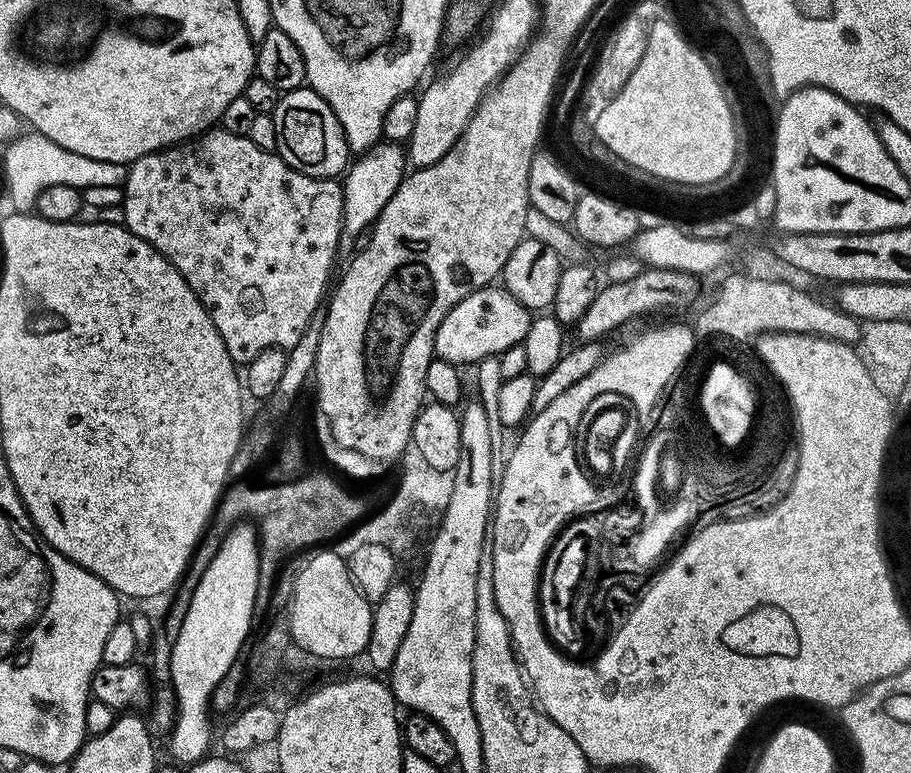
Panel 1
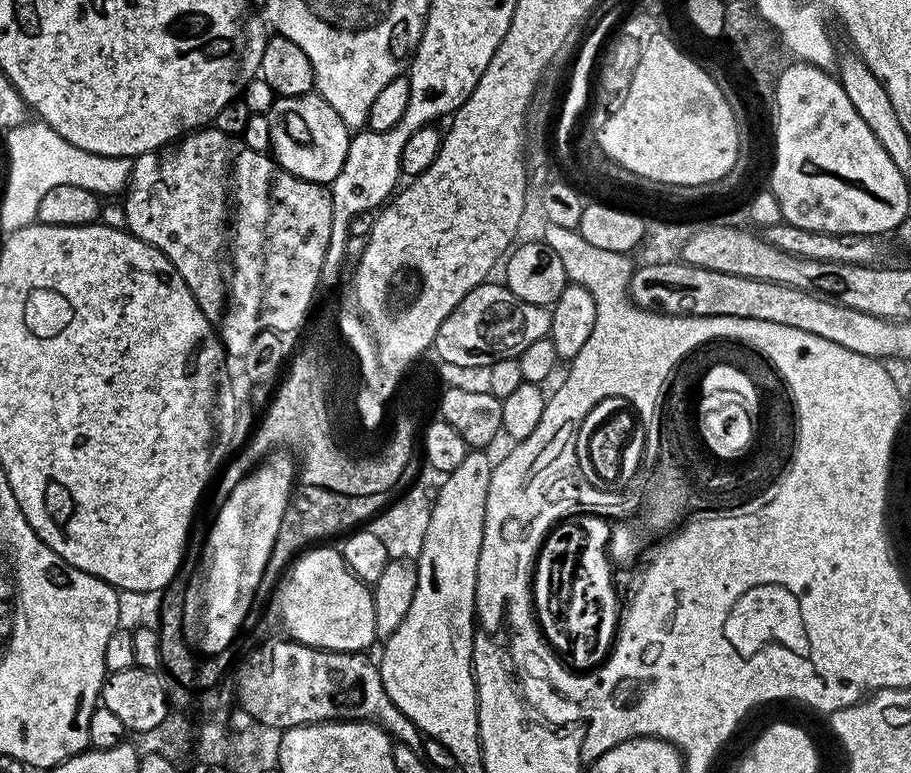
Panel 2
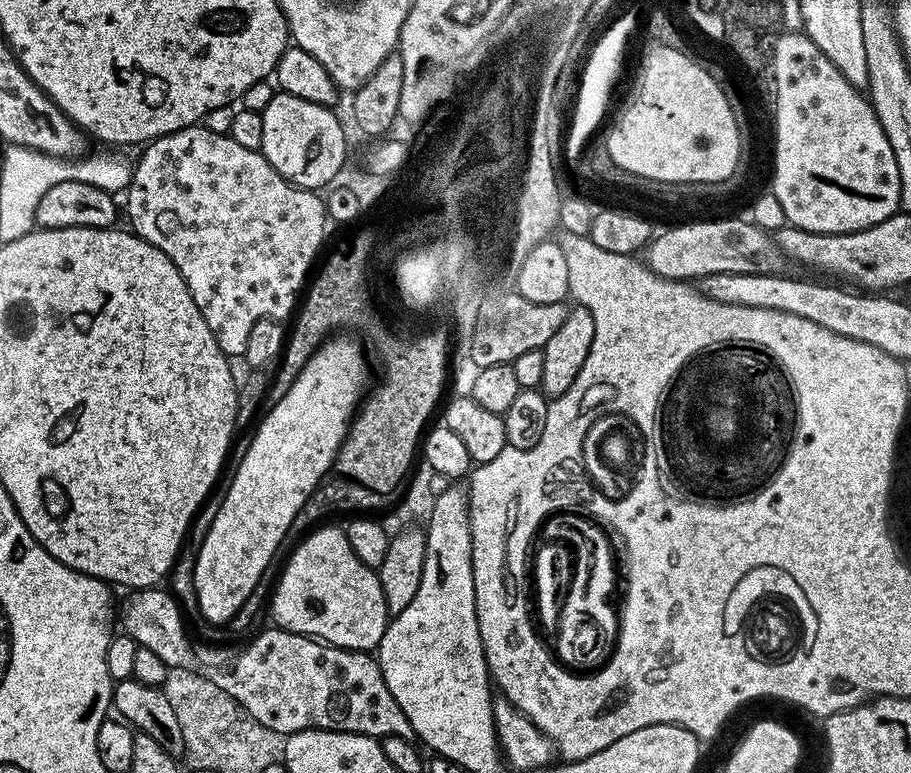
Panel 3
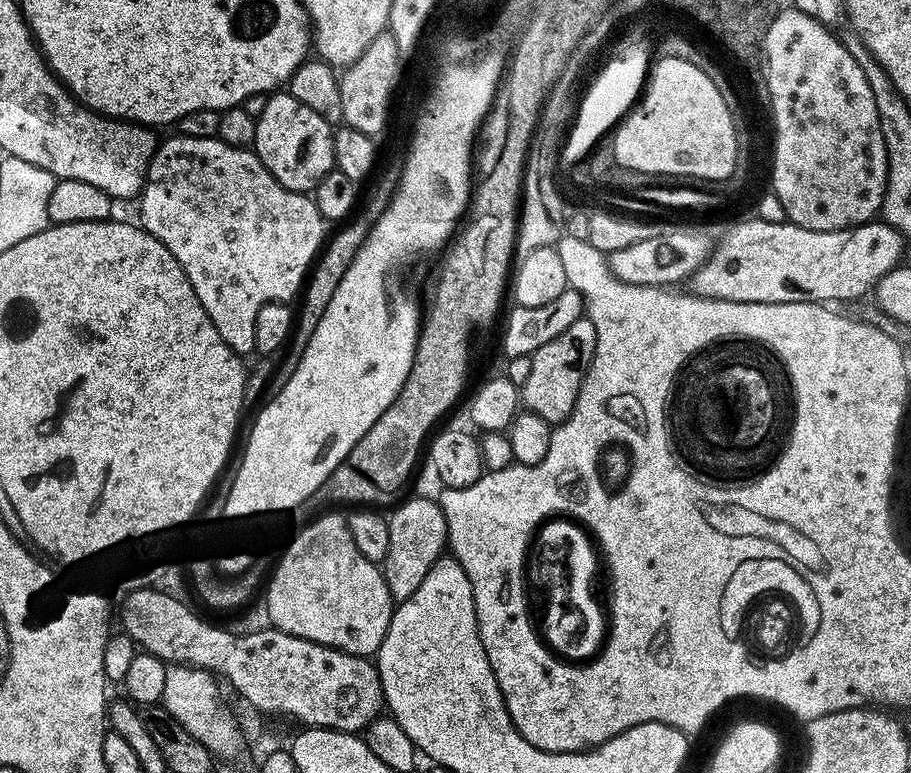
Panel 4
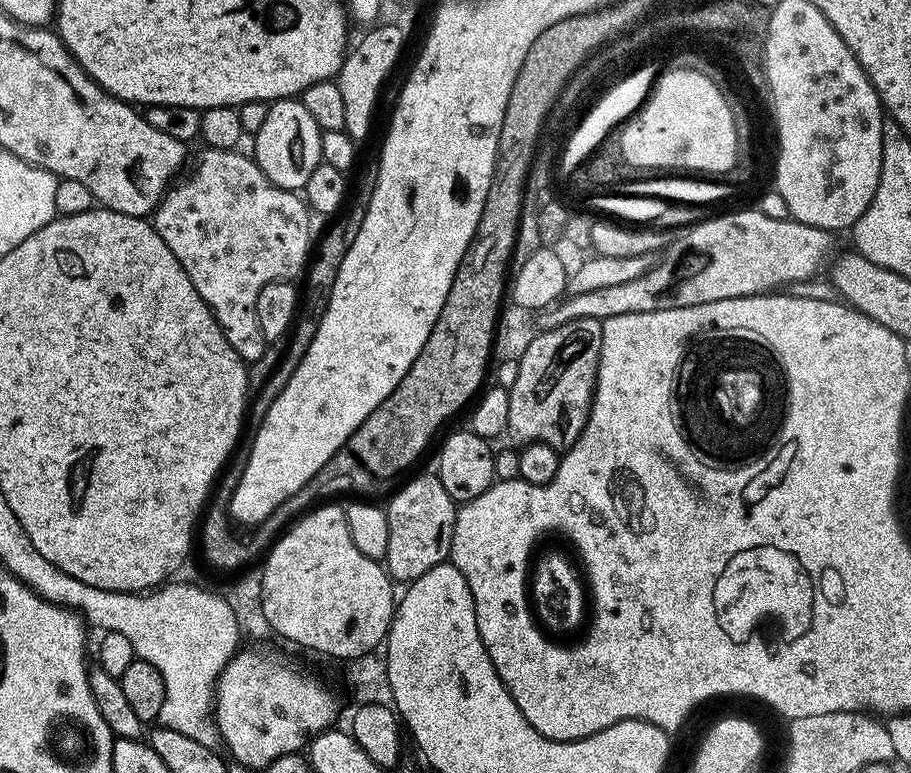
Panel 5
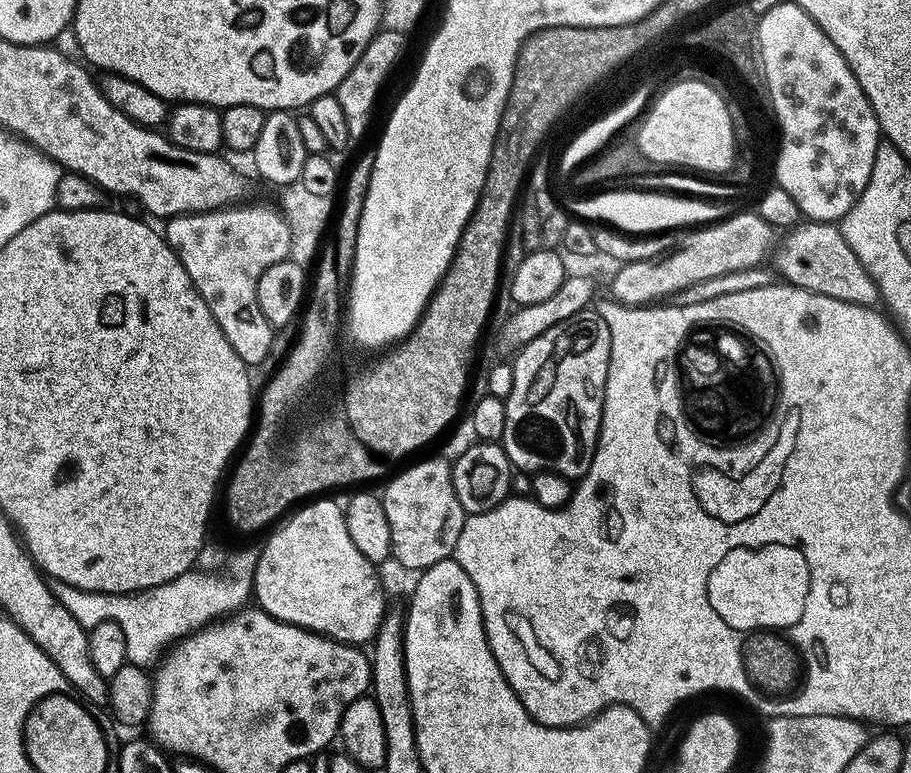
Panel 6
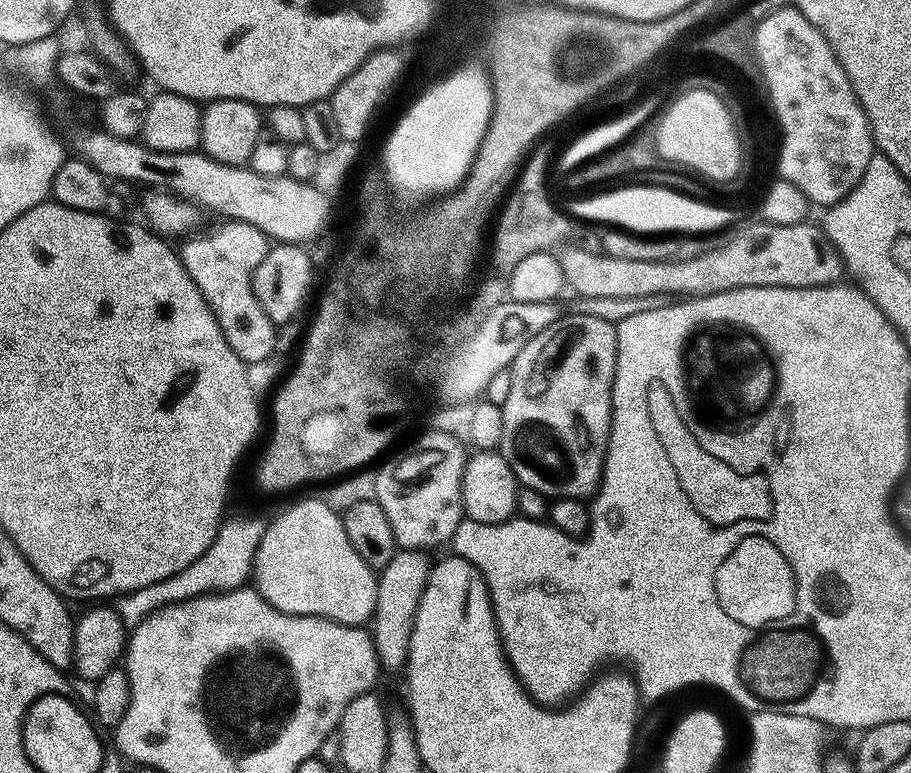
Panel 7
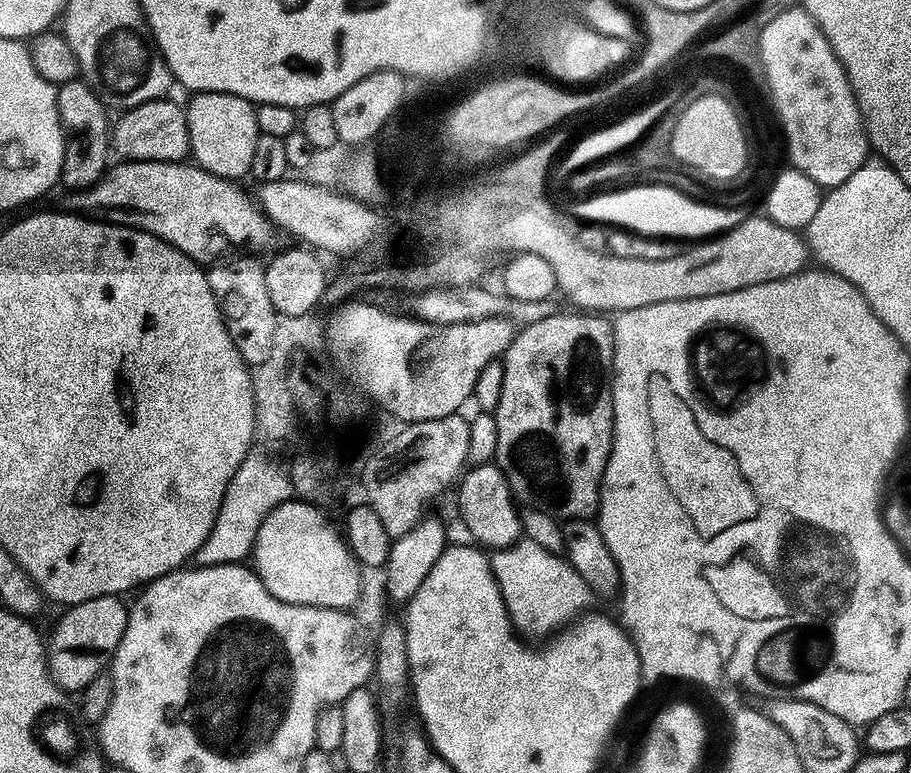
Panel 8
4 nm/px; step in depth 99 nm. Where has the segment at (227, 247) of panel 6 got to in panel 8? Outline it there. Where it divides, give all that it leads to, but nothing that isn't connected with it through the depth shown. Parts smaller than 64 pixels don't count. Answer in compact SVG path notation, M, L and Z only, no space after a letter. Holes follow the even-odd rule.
M240 254L235 258L213 263L206 272L210 290L226 322L226 330L234 346L238 346L238 354L242 354L245 364L249 366L265 362L269 357L270 350L273 349L274 326L278 319L266 290L265 265L256 260L259 259L255 255Z

